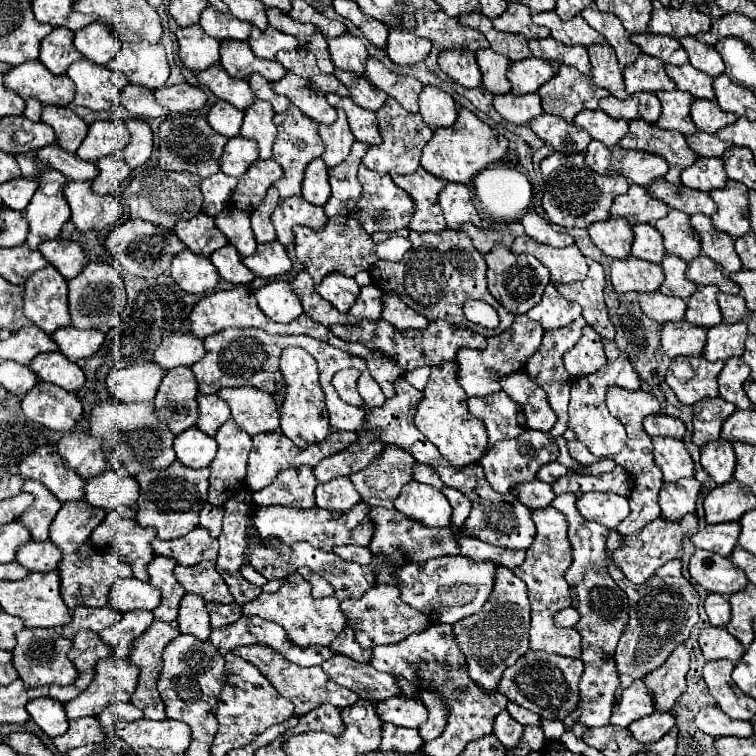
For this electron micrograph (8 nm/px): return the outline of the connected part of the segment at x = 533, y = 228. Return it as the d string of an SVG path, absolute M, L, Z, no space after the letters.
M534 210L526 212L520 218L520 224L524 226L526 234L530 238L534 238L536 242L542 242L542 244L548 244L548 246L556 246L556 248L564 248L564 246L574 244L574 238L568 232L558 232L542 216L538 216Z

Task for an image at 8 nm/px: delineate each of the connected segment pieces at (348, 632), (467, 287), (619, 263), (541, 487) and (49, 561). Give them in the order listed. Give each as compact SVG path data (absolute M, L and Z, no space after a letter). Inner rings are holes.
M344 628L330 644L330 648L338 654L344 654L356 662L370 662L370 656L372 656L372 650L362 650L354 638L352 638L352 628Z
M408 228L398 230L398 236L406 236L412 242L412 248L406 252L404 260L400 262L388 262L388 260L378 260L376 266L372 268L372 278L374 284L384 290L384 292L396 292L400 294L400 298L404 298L404 302L414 308L416 312L424 314L428 320L446 320L452 322L454 326L460 328L472 328L474 332L480 332L484 336L496 336L500 332L504 332L512 320L514 314L506 312L488 292L486 288L486 262L484 256L474 248L472 240L460 232L460 230L442 230L440 234L420 234L420 232L412 232ZM466 300L484 300L490 306L496 308L498 316L500 316L500 324L494 330L488 330L484 326L472 324L464 312L462 306Z
M626 256L610 264L610 280L616 292L652 292L662 286L664 272L658 264Z
M534 480L534 482L522 482L522 484L516 484L510 494L520 502L524 504L526 508L544 508L552 502L554 494L552 494L552 486L540 482L540 480Z
M26 542L16 550L16 562L30 572L52 572L62 560L62 552L50 542Z

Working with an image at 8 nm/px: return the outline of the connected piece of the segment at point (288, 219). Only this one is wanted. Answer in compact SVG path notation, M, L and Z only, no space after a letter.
M292 196L282 200L274 214L272 214L272 224L278 234L278 242L282 246L292 246L294 244L294 232L292 228L296 224L300 226L310 226L314 230L320 230L326 224L326 214L320 206L308 204L302 196Z

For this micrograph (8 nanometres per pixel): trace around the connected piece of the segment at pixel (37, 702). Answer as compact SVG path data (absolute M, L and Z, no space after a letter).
M50 696L34 698L26 706L32 720L50 736L60 736L68 730L68 718L64 712L64 704L58 700L52 700Z

